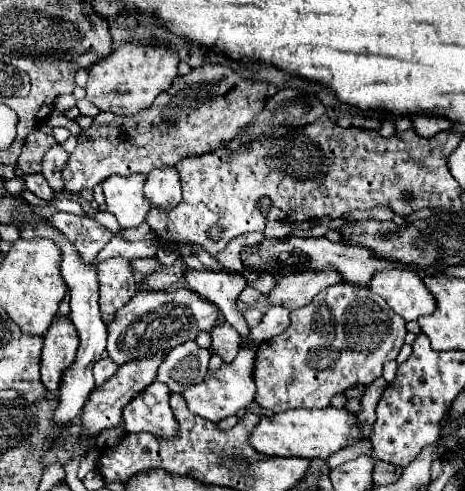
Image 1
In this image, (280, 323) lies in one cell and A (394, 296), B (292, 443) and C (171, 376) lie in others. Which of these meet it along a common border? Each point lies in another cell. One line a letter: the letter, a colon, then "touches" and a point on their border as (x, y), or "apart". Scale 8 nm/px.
A: apart
B: apart
C: apart

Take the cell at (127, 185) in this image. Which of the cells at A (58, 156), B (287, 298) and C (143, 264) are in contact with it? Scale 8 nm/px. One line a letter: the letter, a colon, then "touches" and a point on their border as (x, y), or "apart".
A: apart
B: apart
C: apart

